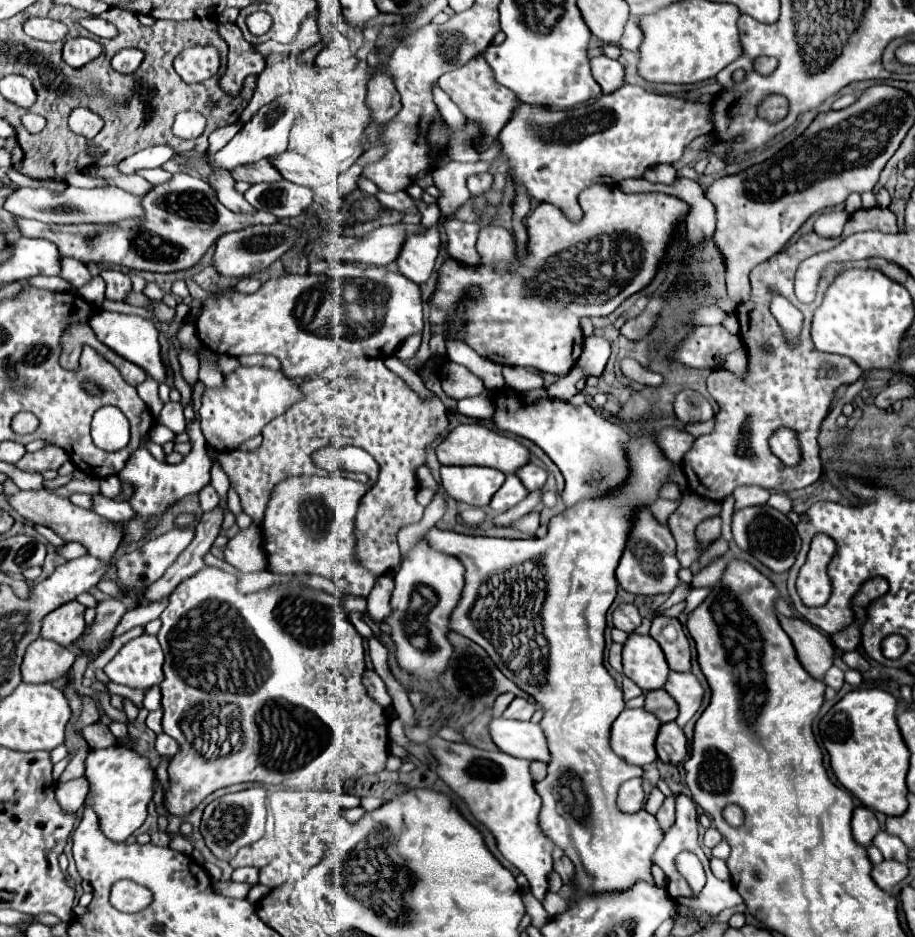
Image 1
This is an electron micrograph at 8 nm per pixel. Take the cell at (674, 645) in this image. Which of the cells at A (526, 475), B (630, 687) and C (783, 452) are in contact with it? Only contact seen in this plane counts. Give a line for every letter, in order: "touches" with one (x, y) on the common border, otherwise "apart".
A: apart
B: apart
C: apart

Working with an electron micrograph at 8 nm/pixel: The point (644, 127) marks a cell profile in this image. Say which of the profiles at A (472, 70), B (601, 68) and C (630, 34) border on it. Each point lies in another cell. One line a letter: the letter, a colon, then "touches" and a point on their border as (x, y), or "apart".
A: touches (508, 120)
B: touches (614, 90)
C: apart

